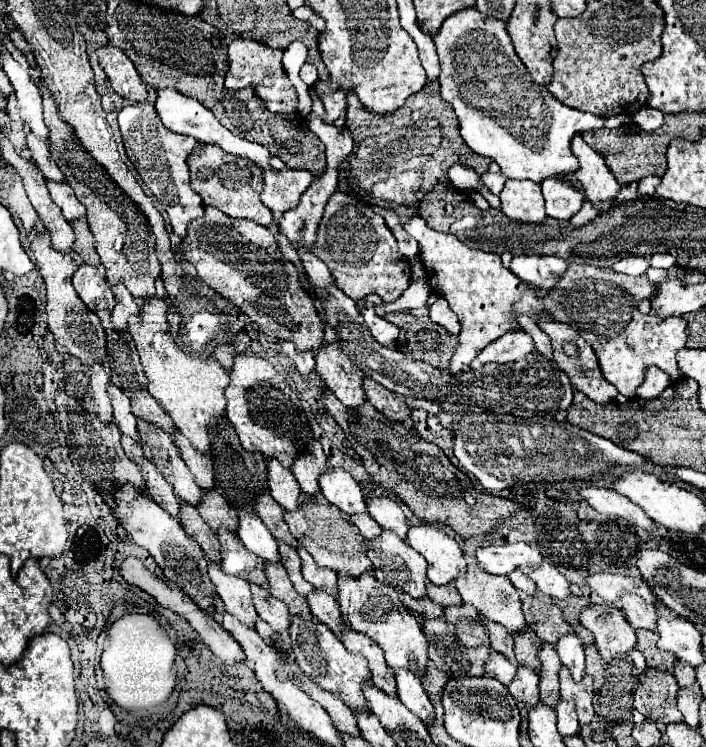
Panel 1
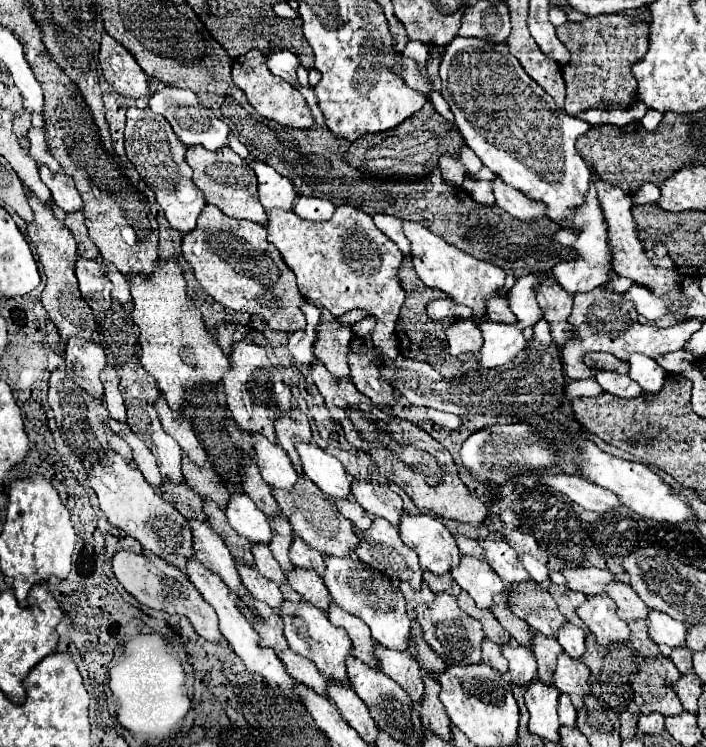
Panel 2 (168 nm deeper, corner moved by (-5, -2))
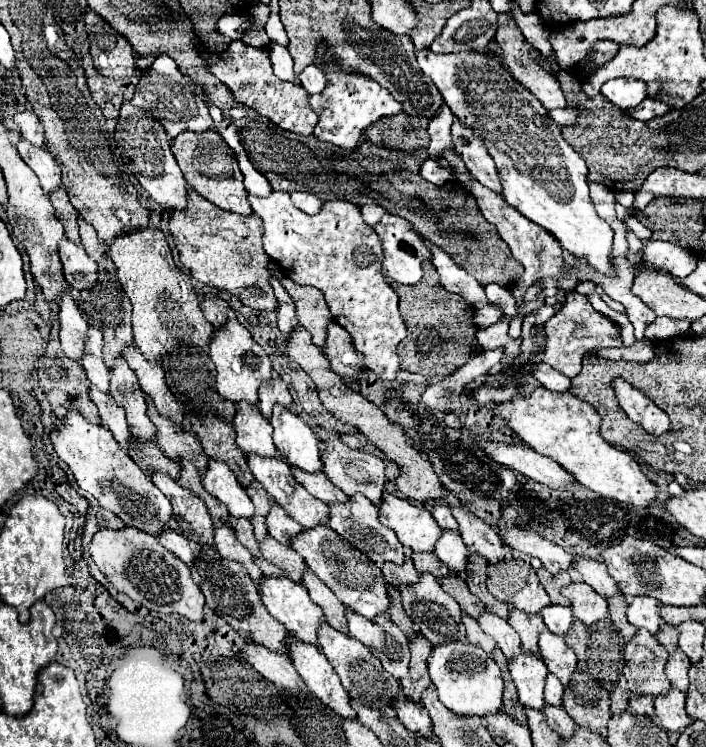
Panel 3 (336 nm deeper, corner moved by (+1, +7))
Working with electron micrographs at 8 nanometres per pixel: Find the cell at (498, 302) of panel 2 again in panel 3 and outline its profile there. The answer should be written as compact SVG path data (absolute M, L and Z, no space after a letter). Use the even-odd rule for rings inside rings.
M424 240L424 242L432 254L432 266L440 274L440 286L446 288L448 292L460 294L474 308L486 306L488 298L484 294L484 288L478 284L478 280L474 276L470 276L466 270L462 270L460 266L456 266L454 260L444 250L432 246L430 240Z

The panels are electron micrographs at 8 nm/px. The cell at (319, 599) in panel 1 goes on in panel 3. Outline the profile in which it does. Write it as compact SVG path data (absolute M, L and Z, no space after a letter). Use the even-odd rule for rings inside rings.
M266 536L266 540L260 542L260 552L266 560L270 560L278 568L282 568L290 580L296 580L296 582L302 580L302 574L306 570L306 562L290 546L284 546L284 544L276 542L274 538Z

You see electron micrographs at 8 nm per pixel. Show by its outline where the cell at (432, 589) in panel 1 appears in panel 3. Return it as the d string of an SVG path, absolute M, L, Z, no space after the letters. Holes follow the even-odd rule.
M414 552L412 560L414 560L414 566L416 566L418 572L430 572L436 578L442 578L442 576L450 574L446 564L442 564L434 552L432 554L428 554L428 552Z

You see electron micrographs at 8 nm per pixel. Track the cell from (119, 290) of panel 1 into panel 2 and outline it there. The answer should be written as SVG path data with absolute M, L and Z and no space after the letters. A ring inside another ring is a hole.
M106 265L106 273L113 284L112 297L122 305L132 302L128 278L113 265Z

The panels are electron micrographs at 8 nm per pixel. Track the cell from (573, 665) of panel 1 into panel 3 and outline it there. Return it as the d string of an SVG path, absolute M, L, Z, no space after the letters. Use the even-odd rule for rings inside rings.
M550 604L550 606L542 608L540 616L542 616L544 624L548 626L548 630L558 636L564 636L570 630L570 624L574 620L572 610L568 606L558 606L558 604Z

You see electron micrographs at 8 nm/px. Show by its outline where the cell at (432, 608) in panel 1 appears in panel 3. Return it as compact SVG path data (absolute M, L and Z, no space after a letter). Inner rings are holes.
M404 548L404 554L406 554L406 558L404 558L404 564L402 564L402 566L396 566L396 564L390 564L390 562L386 562L386 564L382 566L384 578L386 578L392 586L396 586L396 588L402 586L402 584L416 584L418 578L420 578L420 574L416 572L416 568L414 568L414 564L412 564L412 558L410 558L412 550Z

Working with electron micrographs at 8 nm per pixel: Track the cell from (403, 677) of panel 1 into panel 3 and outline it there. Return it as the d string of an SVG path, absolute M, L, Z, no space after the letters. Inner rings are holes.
M348 608L346 618L350 636L368 646L372 654L382 662L386 672L390 672L396 680L408 676L408 638L390 620L388 614L376 616L374 620L366 620L358 612Z

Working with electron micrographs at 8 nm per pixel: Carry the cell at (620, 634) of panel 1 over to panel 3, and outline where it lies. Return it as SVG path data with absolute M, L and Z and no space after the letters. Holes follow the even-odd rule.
M570 582L562 588L562 596L570 600L570 608L574 616L584 622L586 626L608 618L608 604L606 598L596 594L588 584L584 582Z

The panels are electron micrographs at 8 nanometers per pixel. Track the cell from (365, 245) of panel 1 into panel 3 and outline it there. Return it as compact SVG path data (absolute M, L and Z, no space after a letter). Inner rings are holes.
M272 192L266 198L248 196L248 200L250 200L252 212L264 220L266 254L272 260L276 260L282 266L284 274L288 278L292 278L294 282L308 284L308 286L322 290L332 318L352 336L354 350L364 356L362 366L370 372L376 372L382 380L394 380L396 372L400 370L400 360L398 360L396 348L406 338L406 324L398 312L398 296L380 272L382 260L384 260L380 238L362 220L360 208L346 200L330 200L330 202L322 204L318 214L308 216L302 210L294 208L288 192Z

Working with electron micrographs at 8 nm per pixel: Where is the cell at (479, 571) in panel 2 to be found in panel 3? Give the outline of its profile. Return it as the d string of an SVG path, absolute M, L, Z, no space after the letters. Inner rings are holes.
M442 530L442 536L438 538L438 544L434 548L434 554L452 570L452 572L466 572L468 562L468 548L458 536L458 532Z

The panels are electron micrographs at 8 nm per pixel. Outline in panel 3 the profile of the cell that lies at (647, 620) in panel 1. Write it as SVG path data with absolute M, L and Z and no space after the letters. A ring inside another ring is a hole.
M574 556L574 570L582 576L582 582L592 586L594 592L598 592L604 598L620 594L618 584L612 580L612 576L606 572L606 564L586 558L586 556Z

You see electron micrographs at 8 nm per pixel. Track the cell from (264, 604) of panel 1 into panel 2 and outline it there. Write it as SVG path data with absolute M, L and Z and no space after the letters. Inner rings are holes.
M236 563L236 567L238 567L238 573L240 573L240 577L242 577L244 587L246 587L258 601L268 603L268 605L278 613L278 611L280 611L280 605L284 603L284 597L282 597L278 585L272 583L272 581L266 581L266 579L256 571L256 567L250 567L250 565L246 565L246 563Z

